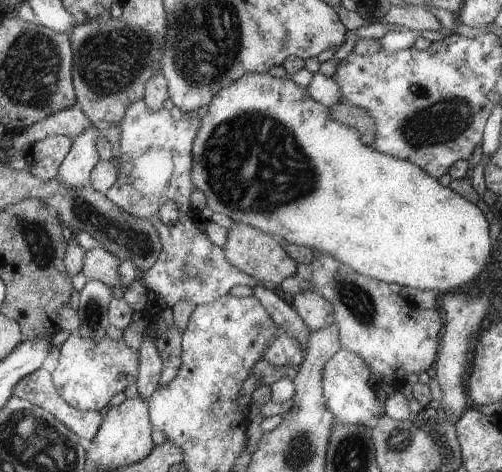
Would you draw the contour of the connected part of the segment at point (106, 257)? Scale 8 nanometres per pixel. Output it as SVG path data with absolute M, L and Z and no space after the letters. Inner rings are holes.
M102 246L91 249L85 253L83 274L87 280L101 281L109 288L122 286L118 268L120 258Z

